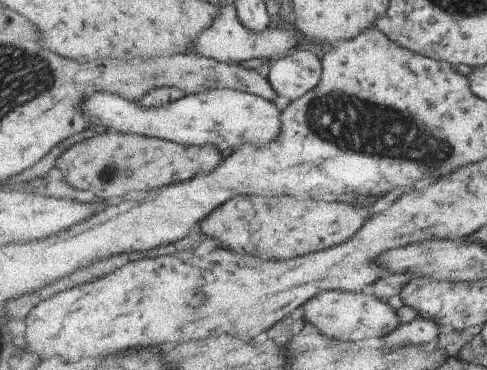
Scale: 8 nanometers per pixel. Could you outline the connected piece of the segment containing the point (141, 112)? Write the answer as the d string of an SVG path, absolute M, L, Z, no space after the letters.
M231 88L204 91L187 95L175 103L161 107L143 107L121 95L93 93L79 101L79 110L87 120L95 117L103 127L111 127L127 134L139 134L163 138L187 145L216 145L221 149L231 149L233 154L243 145L265 147L281 135L281 115L273 101L264 97Z

